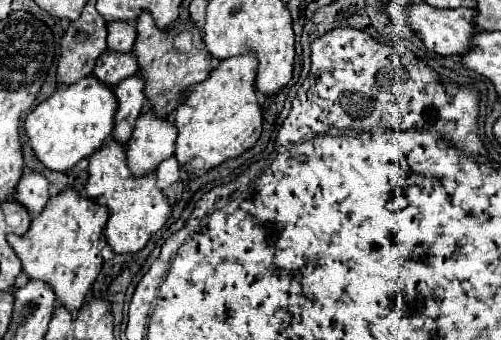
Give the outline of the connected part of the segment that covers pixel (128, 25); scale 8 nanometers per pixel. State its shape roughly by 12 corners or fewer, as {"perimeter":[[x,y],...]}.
{"perimeter":[[134,21],[108,25],[108,49],[130,53],[136,41]]}

